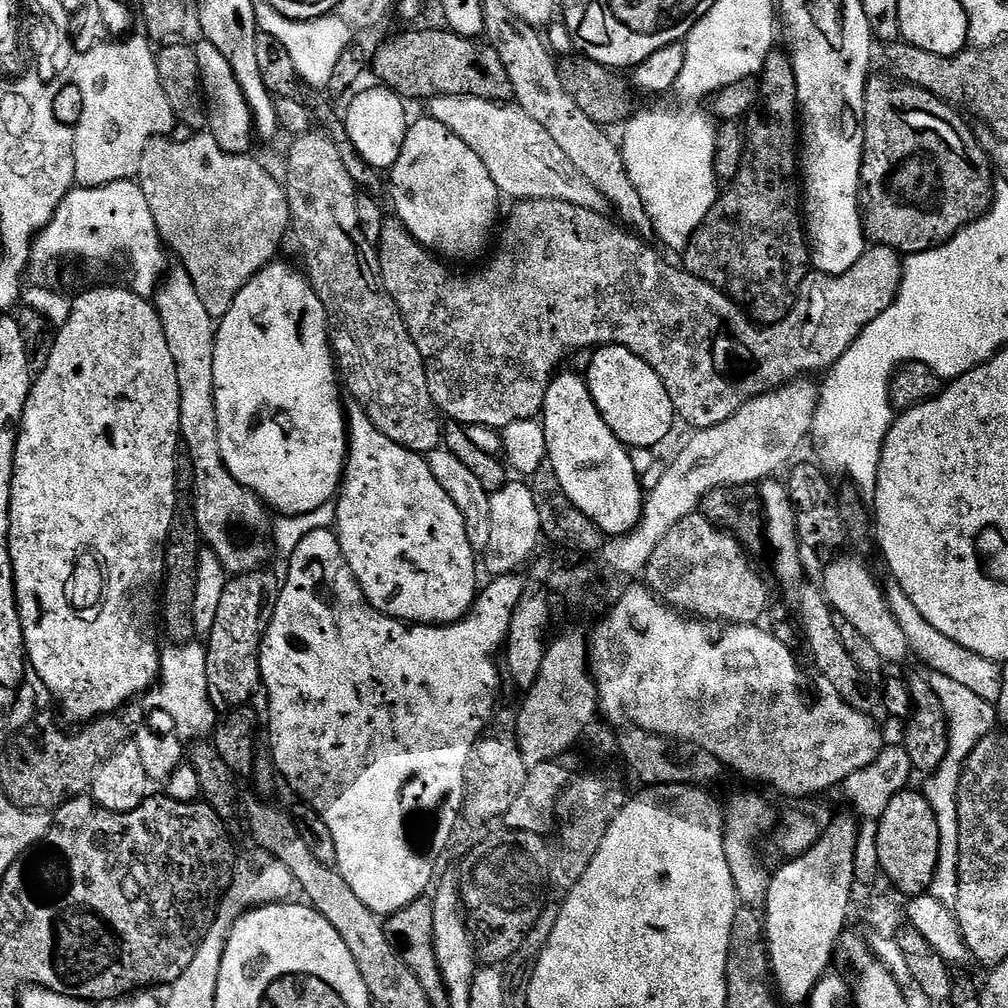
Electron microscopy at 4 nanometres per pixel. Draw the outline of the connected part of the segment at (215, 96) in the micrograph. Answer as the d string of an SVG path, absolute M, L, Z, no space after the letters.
M201 38L194 45L200 71L200 87L204 90L204 106L208 110L207 135L222 146L230 154L243 156L251 153L254 141L254 125L252 111L246 102L246 94L242 94L242 86L238 86L238 78L234 78L234 70L230 70L230 62L218 54L218 46L214 42Z

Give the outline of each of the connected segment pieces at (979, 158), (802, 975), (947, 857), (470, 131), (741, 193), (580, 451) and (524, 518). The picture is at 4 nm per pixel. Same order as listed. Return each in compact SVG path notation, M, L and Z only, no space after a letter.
M869 75L868 85L864 91L864 106L862 109L862 127L864 130L864 165L860 171L860 207L864 218L864 230L869 237L872 236L877 245L882 248L893 248L901 254L913 252L925 252L931 248L937 248L939 244L945 244L956 233L961 232L967 224L972 224L978 217L983 216L992 204L994 191L994 165L981 141L976 140L974 133L968 129L968 124L955 112L957 109L951 103L937 98L921 88L915 88L907 82L896 82L892 88L893 77Z
M836 816L823 825L820 837L801 856L791 857L777 872L771 873L768 893L762 905L764 943L768 946L768 967L779 999L788 1004L805 1005L816 983L829 971L832 955L837 955L838 945L845 935L844 923L848 920L848 908L853 905L851 888L858 880L856 874L856 847L860 844L860 828L857 817Z
M932 672L927 677L927 682L934 694L938 694L944 711L943 717L948 721L946 756L935 772L925 779L928 781L922 787L922 795L930 802L934 818L938 822L938 866L934 870L930 895L938 898L942 906L955 909L958 902L958 786L966 758L970 758L980 739L995 729L992 727L997 727L998 712L989 701L978 698L978 694L966 690L966 686L958 686L958 682L946 678L946 674Z
M435 96L427 101L426 108L434 119L446 126L446 130L454 130L454 134L482 158L486 170L490 170L490 178L494 178L494 186L505 197L513 196L516 202L570 202L595 212L604 212L609 207L608 199L578 174L574 162L566 158L558 142L554 142L554 138L550 138L550 134L546 134L546 130L542 130L519 104L473 96Z
M773 50L768 53L768 57L764 60L764 68L758 74L760 81L760 93L758 94L758 102L753 106L751 112L746 117L744 129L744 157L742 158L742 166L740 172L734 178L734 182L727 185L723 189L722 195L717 199L716 203L706 214L706 218L698 226L698 230L690 238L687 248L683 249L682 261L683 267L692 276L704 280L707 284L713 284L715 288L725 292L731 300L736 301L749 317L757 325L767 326L776 324L782 318L786 318L786 314L796 304L796 297L800 294L800 287L804 285L804 280L810 274L810 245L806 235L806 224L802 219L802 192L798 187L798 94L796 93L796 79L794 78L794 70L792 69L792 58L787 51Z
M583 375L552 377L544 399L542 423L546 460L554 466L566 498L597 524L605 537L625 536L635 528L644 513L646 492L641 477L630 462L629 449L606 426Z
M509 482L502 486L502 490L491 493L488 501L490 502L490 542L487 543L486 550L482 553L482 568L483 571L484 568L488 571L489 577L511 576L519 573L520 567L524 563L527 565L533 559L532 551L535 550L536 543L541 543L542 540L538 510L534 506L534 494L527 483L515 484L515 482Z

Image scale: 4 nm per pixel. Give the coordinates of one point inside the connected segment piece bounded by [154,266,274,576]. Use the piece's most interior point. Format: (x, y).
(234, 524)

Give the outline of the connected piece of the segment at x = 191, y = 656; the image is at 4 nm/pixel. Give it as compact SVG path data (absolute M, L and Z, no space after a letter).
M203 643L172 644L160 654L160 679L147 693L146 701L156 712L172 719L181 737L204 738L215 729L218 711L211 704L207 690L207 647Z

